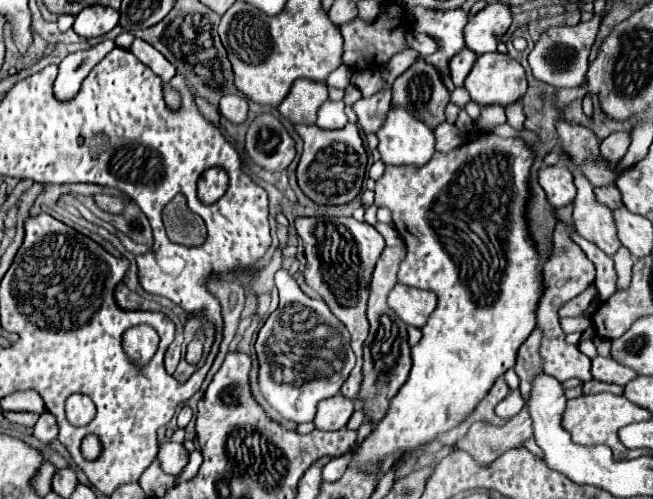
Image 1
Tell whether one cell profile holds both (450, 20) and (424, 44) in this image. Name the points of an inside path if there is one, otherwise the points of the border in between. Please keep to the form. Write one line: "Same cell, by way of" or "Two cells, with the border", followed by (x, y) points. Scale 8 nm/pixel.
Two cells, with the border (411, 31), (416, 33), (427, 33), (428, 35), (437, 38), (439, 51), (437, 53), (434, 53), (432, 56)

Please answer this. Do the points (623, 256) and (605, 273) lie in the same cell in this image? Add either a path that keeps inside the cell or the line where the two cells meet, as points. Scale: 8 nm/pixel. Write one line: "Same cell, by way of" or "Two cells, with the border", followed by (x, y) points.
Two cells, with the border (612, 258), (615, 264), (615, 269), (618, 277), (616, 283), (617, 289)

